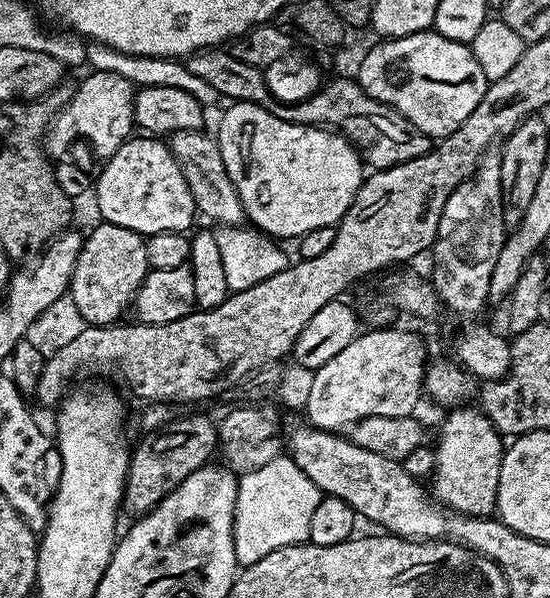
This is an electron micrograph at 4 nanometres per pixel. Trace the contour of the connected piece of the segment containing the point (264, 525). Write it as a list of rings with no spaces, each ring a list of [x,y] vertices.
[[[287,455],[275,457],[266,466],[243,473],[235,497],[234,547],[239,566],[253,565],[279,547],[305,544],[311,516],[324,496],[314,482]]]

